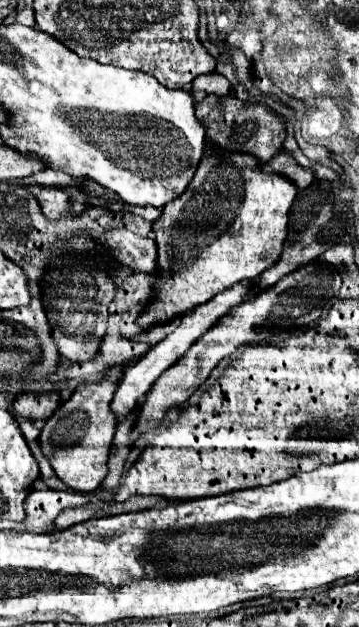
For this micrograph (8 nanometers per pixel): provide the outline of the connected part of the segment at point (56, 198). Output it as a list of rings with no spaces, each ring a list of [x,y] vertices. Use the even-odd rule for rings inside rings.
[[[25,185],[25,189],[39,201],[39,207],[47,219],[61,219],[69,213],[69,193],[57,185]]]

